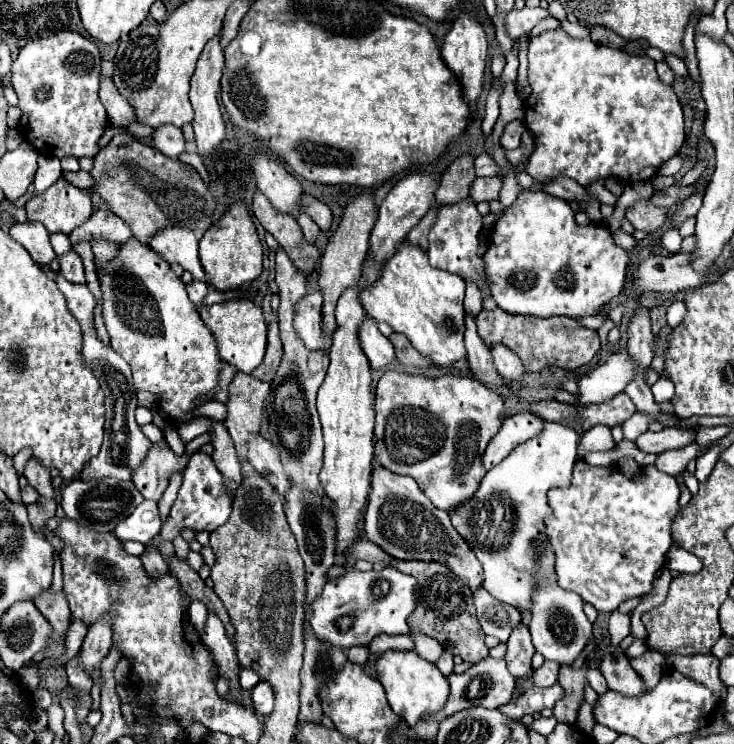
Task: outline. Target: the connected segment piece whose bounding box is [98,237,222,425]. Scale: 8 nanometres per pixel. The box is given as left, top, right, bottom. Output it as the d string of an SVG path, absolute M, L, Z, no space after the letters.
M136 237L122 243L116 257L102 265L98 281L110 343L132 367L136 389L158 395L158 409L166 411L174 425L190 421L196 399L204 399L216 389L222 361L212 333L188 299L184 281L176 277L160 253Z

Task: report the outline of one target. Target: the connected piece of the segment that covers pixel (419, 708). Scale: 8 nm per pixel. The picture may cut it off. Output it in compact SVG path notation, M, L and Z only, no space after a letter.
M384 651L376 663L376 679L382 683L386 691L386 699L396 715L400 715L408 725L416 725L418 719L424 717L424 713L436 713L440 711L440 705L448 699L448 681L440 673L440 669L422 659L416 651Z

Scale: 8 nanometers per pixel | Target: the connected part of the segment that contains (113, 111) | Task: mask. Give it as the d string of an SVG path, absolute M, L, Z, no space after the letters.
M100 73L100 101L108 113L108 119L112 125L122 125L126 127L130 121L136 121L132 105L128 103L128 99L124 99L120 95L120 91L116 89L114 81Z

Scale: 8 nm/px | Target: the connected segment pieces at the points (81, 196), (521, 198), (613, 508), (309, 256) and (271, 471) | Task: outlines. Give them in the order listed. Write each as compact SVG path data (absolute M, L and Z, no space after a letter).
M58 179L44 193L34 195L26 205L28 221L42 223L50 233L70 233L80 227L94 211L88 191Z
M522 191L490 231L488 251L484 253L484 271L496 305L506 313L534 317L584 317L596 315L624 289L628 261L628 253L614 243L612 233L604 225L594 227L590 223L588 227L580 227L566 201L556 199L546 191Z
M578 459L574 463L574 475L568 487L552 487L548 491L548 501L552 507L552 515L546 519L546 529L548 529L548 537L552 541L552 547L556 551L556 573L558 573L558 583L562 589L570 589L574 593L578 593L586 603L592 603L598 611L604 613L612 613L620 603L624 603L626 599L632 597L642 597L646 593L650 593L652 589L652 579L656 577L656 573L664 567L666 563L666 553L672 545L672 537L670 537L670 523L672 519L678 515L678 499L680 499L680 487L676 483L676 479L672 475L666 475L662 471L656 469L656 465L646 465L642 467L640 473L636 473L632 479L626 477L616 465L608 465L608 467L592 467L588 465L584 459Z
M260 191L254 193L252 211L256 219L262 223L262 227L274 235L280 247L284 247L284 251L298 265L298 269L302 269L308 275L314 269L314 263L318 259L318 249L306 243L296 219L292 215L278 213Z
M254 433L248 439L248 463L284 495L288 489L288 475L282 469L280 453L260 433Z

